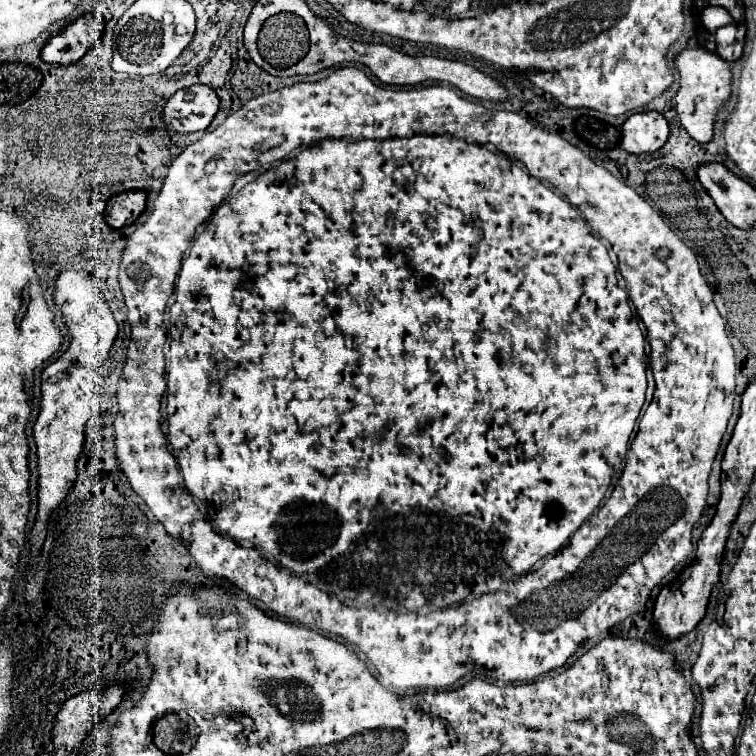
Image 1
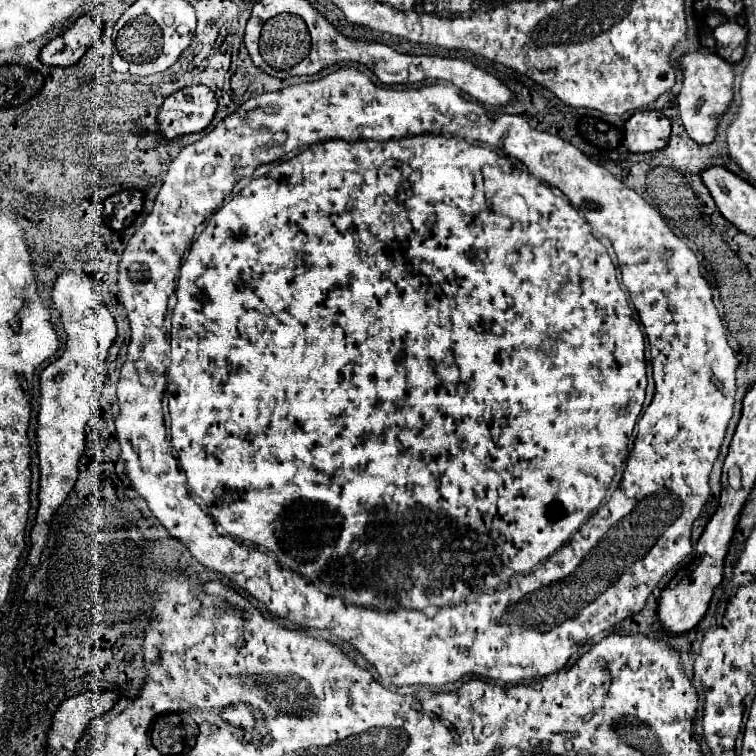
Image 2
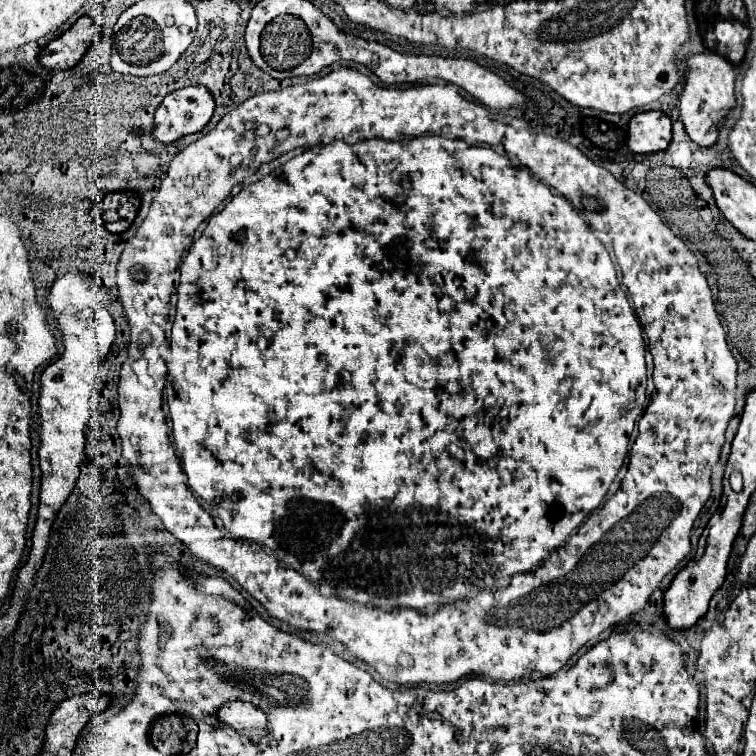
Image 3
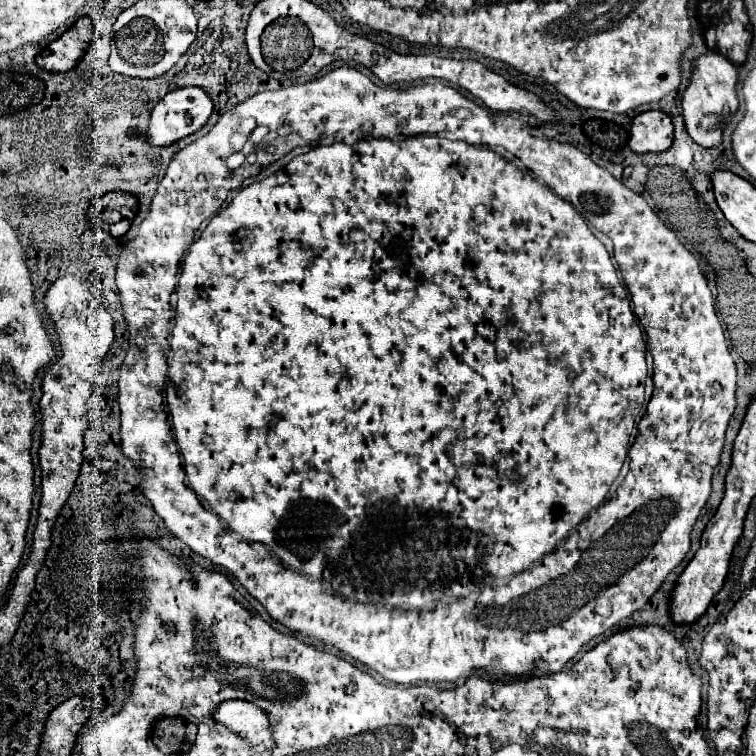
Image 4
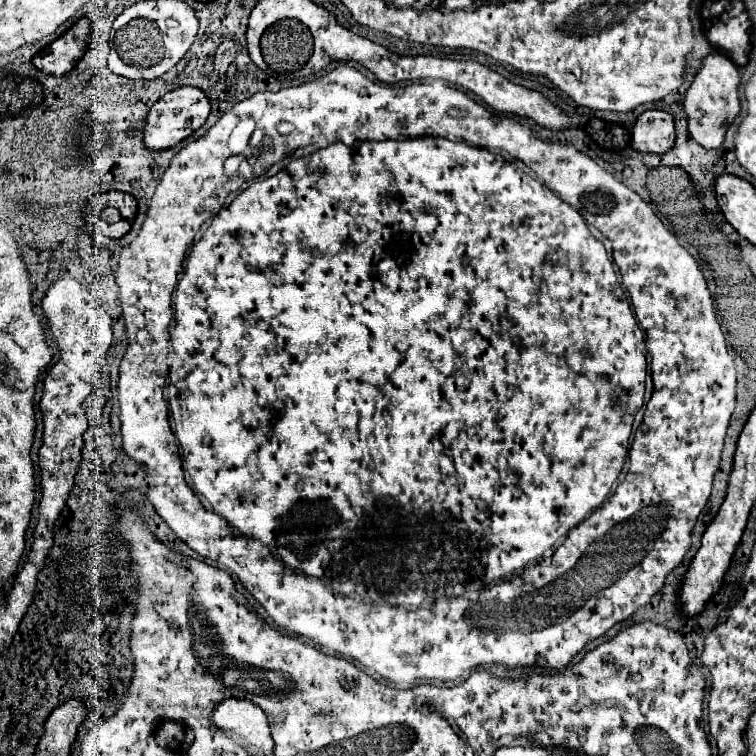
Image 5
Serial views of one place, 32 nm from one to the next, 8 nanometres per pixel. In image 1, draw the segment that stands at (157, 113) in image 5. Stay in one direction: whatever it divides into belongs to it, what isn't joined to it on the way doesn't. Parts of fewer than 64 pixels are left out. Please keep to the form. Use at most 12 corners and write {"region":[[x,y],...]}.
{"region":[[196,84],[164,108],[168,132],[206,130],[218,94]]}

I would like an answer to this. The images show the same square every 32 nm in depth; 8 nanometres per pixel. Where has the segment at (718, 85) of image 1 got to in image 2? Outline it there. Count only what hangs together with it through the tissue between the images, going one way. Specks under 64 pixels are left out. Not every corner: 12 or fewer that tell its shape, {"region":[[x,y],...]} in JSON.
{"region":[[710,50],[680,58],[682,126],[710,144],[732,102],[732,64]]}

